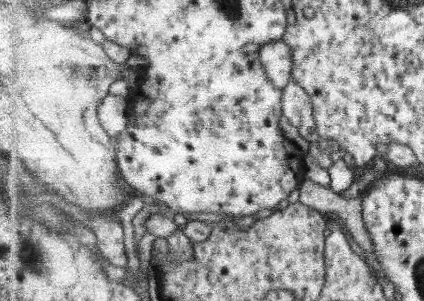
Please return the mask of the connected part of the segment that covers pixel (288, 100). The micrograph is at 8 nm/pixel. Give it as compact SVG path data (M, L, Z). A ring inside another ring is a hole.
M292 78L283 89L283 115L289 123L297 127L301 137L316 144L322 137L318 133L314 104L309 93Z

